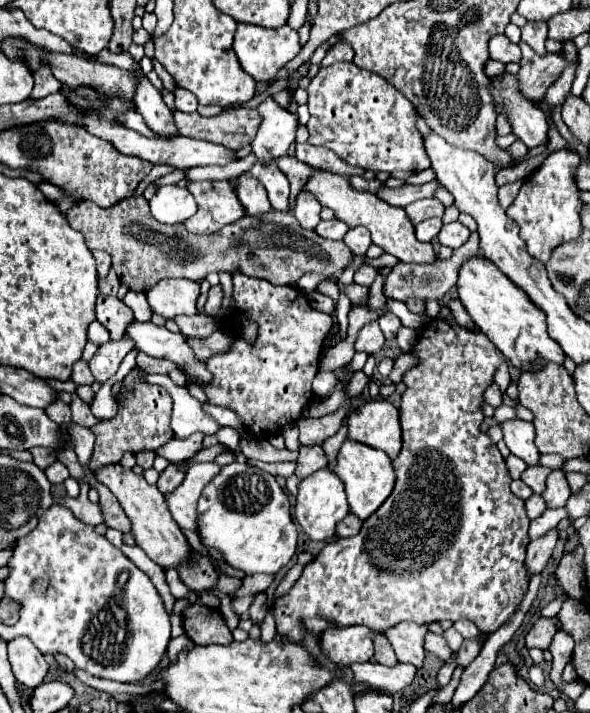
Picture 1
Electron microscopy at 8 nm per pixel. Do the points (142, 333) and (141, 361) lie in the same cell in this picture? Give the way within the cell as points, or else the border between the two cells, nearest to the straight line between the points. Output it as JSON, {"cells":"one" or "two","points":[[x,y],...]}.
{"cells":"two","points":[[140,352],[143,352],[144,354],[149,354],[154,358],[163,358],[167,361],[173,362],[177,366],[177,369]]}

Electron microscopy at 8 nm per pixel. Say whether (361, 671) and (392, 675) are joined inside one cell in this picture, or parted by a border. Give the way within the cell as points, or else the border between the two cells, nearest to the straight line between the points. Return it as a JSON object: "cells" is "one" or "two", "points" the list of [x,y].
{"cells":"one","points":[[377,676]]}

